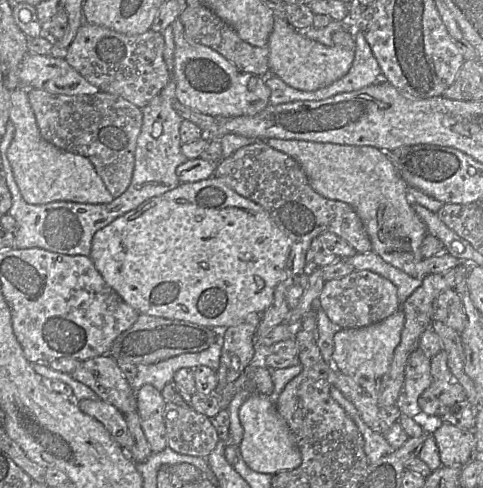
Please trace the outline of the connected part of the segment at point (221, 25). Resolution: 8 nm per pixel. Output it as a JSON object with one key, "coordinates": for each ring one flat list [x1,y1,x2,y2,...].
{"coordinates":[[187,6,178,18,183,24,184,35,188,42,210,47,232,62,241,71,262,76,264,80,270,74,269,49,267,45,255,47,243,41,231,26,207,6]]}

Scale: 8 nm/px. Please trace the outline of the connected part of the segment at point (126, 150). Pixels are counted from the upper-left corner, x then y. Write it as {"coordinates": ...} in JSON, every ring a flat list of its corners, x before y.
{"coordinates":[[28,89,28,100,46,141,61,150,88,158,114,198,125,192,133,175,142,109,121,96,107,92,68,96]]}

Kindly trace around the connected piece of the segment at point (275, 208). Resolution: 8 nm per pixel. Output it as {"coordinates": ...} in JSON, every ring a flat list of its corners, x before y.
{"coordinates":[[255,141,222,159,217,164,214,175,238,194,252,199,266,209,290,241,285,274,275,288,272,303,261,315,254,334,257,342,282,323,291,310,288,292,306,271,306,254,315,237,324,232,333,232,358,252,372,250,371,240,357,212,343,201,329,199,317,193,309,184,301,165,289,155,269,146,266,141]]}

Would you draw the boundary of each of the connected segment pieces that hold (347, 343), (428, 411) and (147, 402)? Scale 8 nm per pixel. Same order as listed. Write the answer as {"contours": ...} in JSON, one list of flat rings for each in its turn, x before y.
{"contours":[[[400,308,383,321,364,327,342,328,334,335,331,364,349,376,380,379,390,368,394,351,401,340,404,322,404,312]],[[442,349,431,359,431,385,421,394,418,403,424,418,440,418,451,408,467,400,463,386,452,374,447,353]],[[150,384,136,392,137,412,144,435,152,452,161,452,167,446,167,435,163,417,165,400,160,391]]]}

